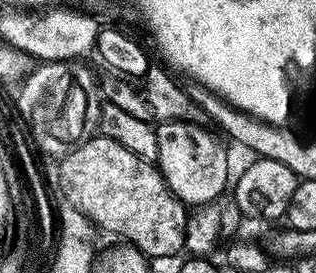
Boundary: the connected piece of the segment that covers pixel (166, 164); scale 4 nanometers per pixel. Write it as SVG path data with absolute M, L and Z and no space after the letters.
M172 119L170 123L158 124L157 166L163 173L163 179L171 192L185 205L198 205L213 201L228 190L226 183L226 146L218 143L207 132L206 126L188 123L181 119Z

